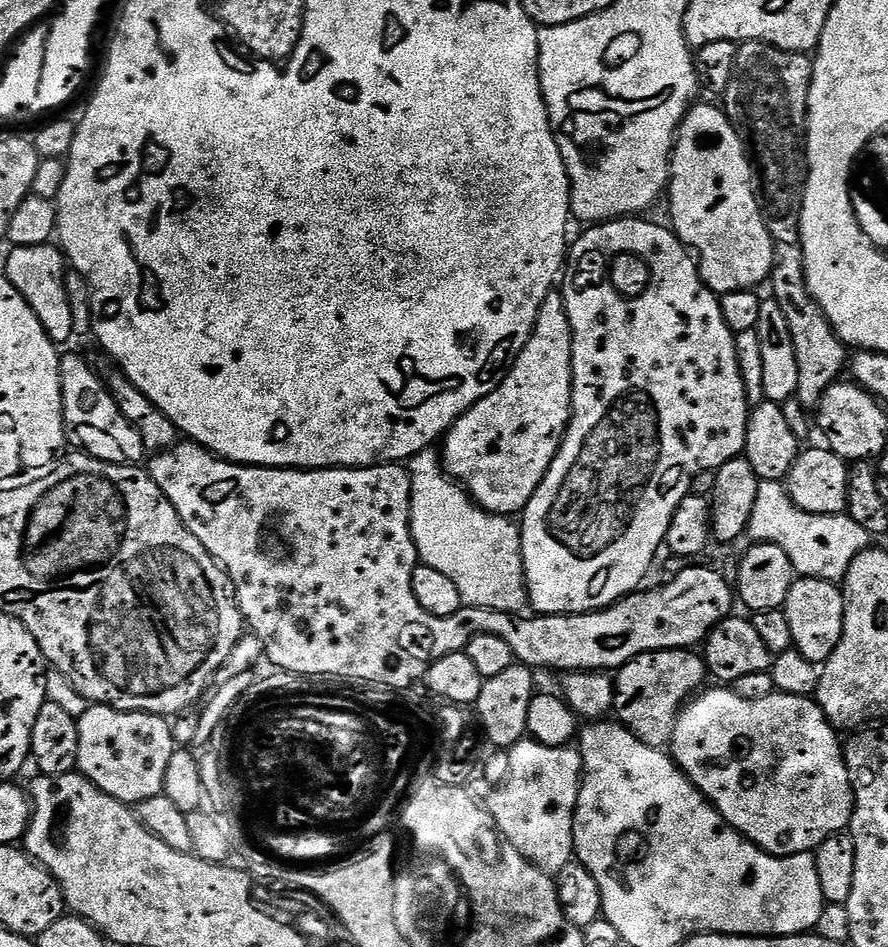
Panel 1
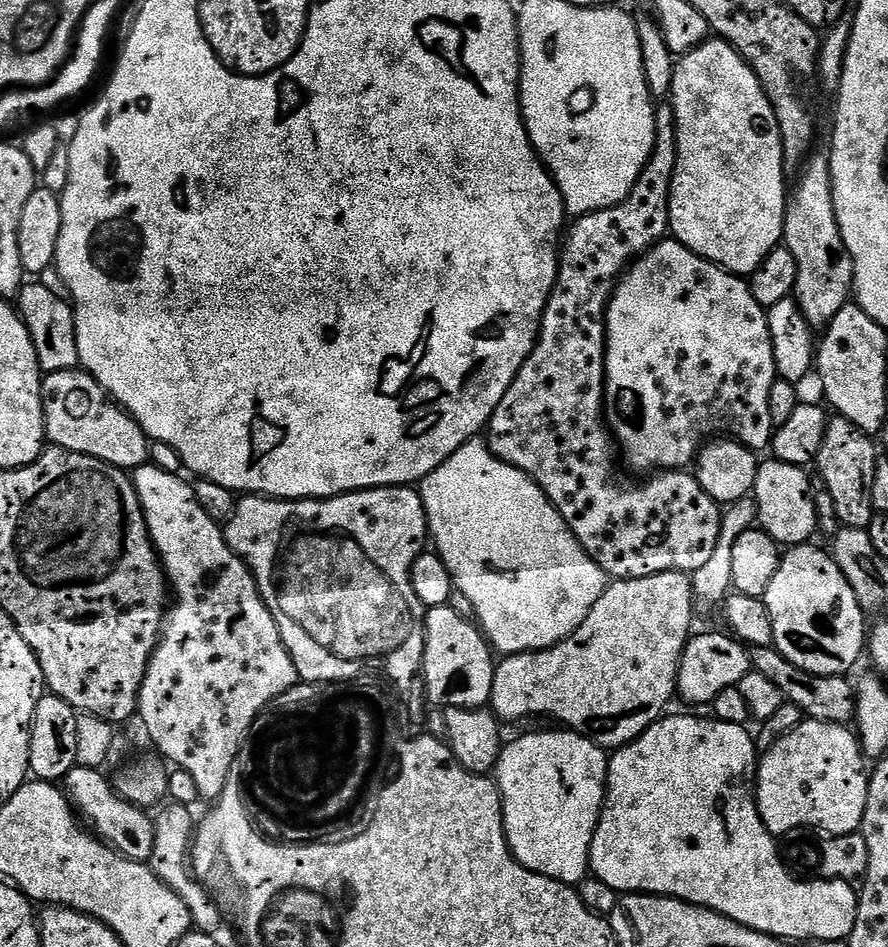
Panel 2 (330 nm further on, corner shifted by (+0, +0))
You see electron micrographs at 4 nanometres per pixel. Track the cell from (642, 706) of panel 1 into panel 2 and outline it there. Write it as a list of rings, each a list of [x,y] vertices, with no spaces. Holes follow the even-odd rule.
[[[708,632],[705,636],[696,634],[689,639],[680,659],[680,673],[676,679],[679,699],[689,700],[692,704],[711,705],[712,699],[722,694],[722,690],[737,687],[742,678],[753,671],[749,649],[731,635],[721,632]]]

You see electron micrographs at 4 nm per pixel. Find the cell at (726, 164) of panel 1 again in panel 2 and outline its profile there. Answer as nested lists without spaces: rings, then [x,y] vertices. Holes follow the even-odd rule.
[[[710,38],[702,46],[698,46],[690,54],[679,57],[676,60],[674,70],[674,82],[672,83],[672,94],[670,97],[672,109],[676,112],[676,137],[678,138],[678,162],[672,172],[672,185],[670,186],[670,202],[668,203],[668,226],[671,235],[684,244],[695,256],[701,256],[712,264],[717,264],[726,272],[741,278],[751,277],[758,266],[774,251],[781,247],[784,239],[784,211],[788,209],[789,189],[784,188],[784,147],[780,141],[780,131],[774,110],[770,106],[768,96],[764,93],[764,87],[758,82],[754,70],[727,42],[719,38]]]

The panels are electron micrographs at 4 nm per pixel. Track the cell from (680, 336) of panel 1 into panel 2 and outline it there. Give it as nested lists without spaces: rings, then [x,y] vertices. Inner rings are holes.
[[[665,238],[661,240],[659,244],[655,244],[652,247],[652,251],[646,252],[643,256],[639,257],[639,259],[625,271],[624,275],[619,277],[616,287],[612,289],[612,296],[608,300],[608,311],[604,313],[604,323],[606,325],[606,335],[604,338],[604,419],[607,423],[609,433],[614,437],[615,443],[618,445],[619,455],[620,452],[624,455],[625,462],[628,463],[634,471],[644,472],[643,474],[652,474],[657,470],[683,469],[685,466],[691,465],[693,461],[695,461],[706,438],[715,437],[717,434],[724,438],[738,440],[741,444],[744,444],[747,448],[751,448],[752,451],[757,454],[763,453],[763,448],[765,450],[771,445],[774,429],[772,427],[772,419],[770,418],[770,386],[778,378],[776,374],[776,363],[774,362],[774,346],[770,342],[770,326],[768,325],[767,311],[761,304],[754,302],[754,294],[748,289],[747,279],[734,276],[731,272],[726,272],[723,268],[719,268],[717,264],[712,264],[708,260],[702,259],[701,256],[695,256],[686,245],[679,244],[675,238]]]

